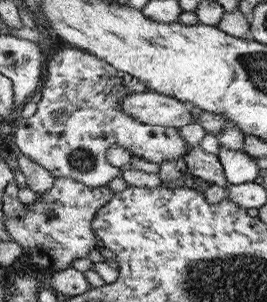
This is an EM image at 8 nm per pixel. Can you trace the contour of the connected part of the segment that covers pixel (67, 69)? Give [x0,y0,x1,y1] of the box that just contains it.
[16,49,191,188]

